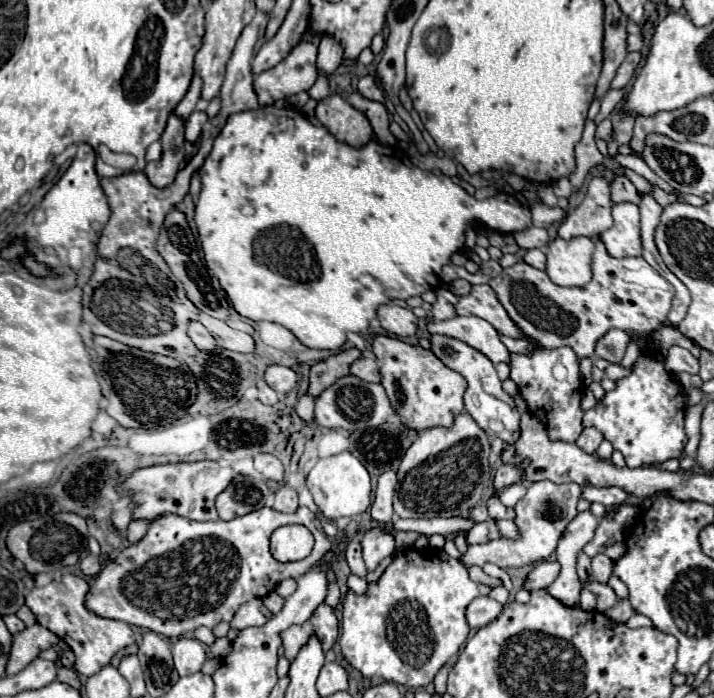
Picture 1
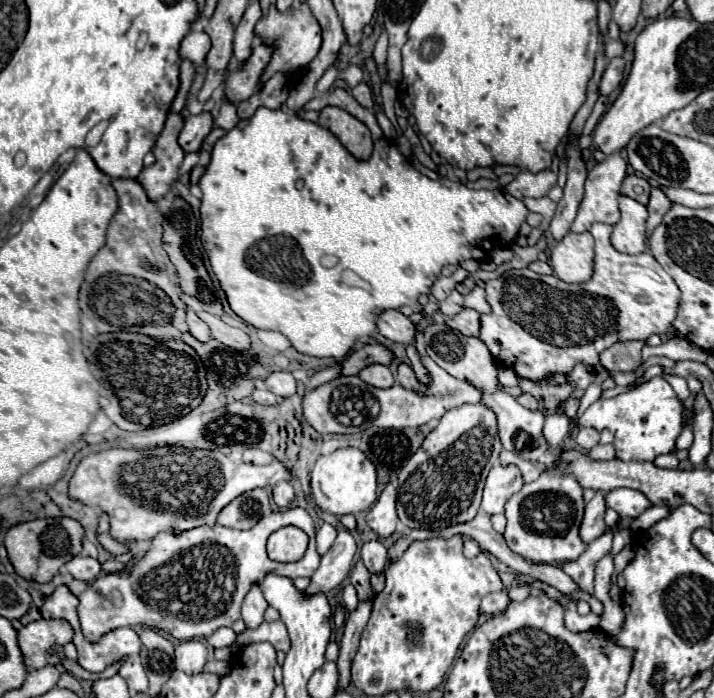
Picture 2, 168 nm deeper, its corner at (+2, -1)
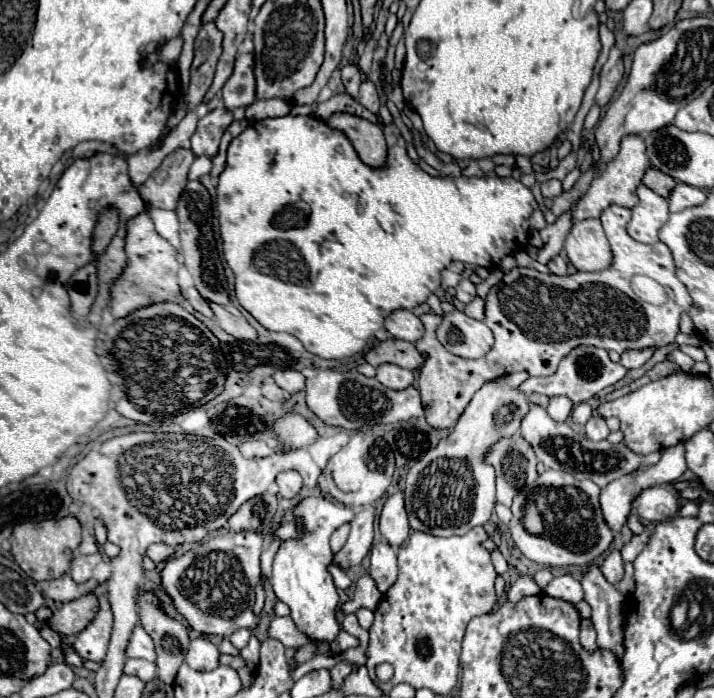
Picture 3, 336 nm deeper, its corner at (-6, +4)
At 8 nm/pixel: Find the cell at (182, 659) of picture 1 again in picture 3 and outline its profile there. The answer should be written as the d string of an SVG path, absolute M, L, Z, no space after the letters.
M204 636L192 640L186 652L186 664L194 670L214 670L216 666L220 666L218 658L220 658L218 648Z

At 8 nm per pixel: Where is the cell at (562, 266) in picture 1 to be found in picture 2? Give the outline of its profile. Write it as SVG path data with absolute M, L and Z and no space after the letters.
M566 233L550 251L554 275L566 283L584 283L592 277L594 239L590 233Z

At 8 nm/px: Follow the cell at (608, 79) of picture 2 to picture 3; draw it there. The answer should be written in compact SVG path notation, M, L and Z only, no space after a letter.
M618 48L610 50L610 56L606 64L600 70L600 90L596 94L596 104L602 108L610 102L612 94L616 92L616 86L620 84L624 76L624 64L622 64L622 52Z

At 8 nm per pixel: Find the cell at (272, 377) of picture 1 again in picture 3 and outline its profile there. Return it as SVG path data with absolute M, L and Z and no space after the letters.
M278 370L274 374L274 380L282 390L290 394L304 390L304 376L298 370Z

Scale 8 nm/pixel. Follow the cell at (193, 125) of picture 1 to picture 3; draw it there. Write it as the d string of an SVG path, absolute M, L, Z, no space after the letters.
M216 108L208 112L196 126L196 132L192 136L192 152L196 156L214 158L218 154L220 138L224 130L232 124L232 120L232 112L226 108Z

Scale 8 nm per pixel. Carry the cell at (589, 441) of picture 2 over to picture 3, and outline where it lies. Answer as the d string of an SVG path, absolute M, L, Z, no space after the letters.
M592 416L588 422L586 422L586 436L590 438L590 440L604 440L608 434L610 434L610 430L608 430L608 426L606 426L606 422L604 422L604 418L602 416Z

